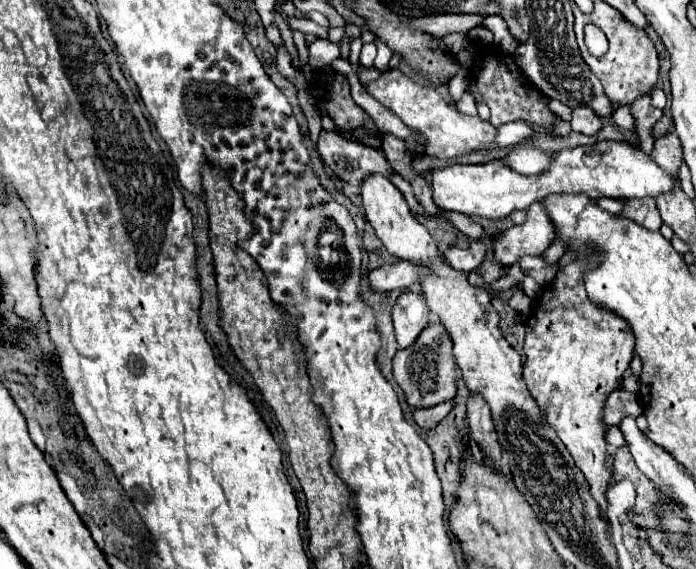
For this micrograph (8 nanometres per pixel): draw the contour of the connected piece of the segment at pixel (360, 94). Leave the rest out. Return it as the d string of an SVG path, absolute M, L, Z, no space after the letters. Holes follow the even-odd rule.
M339 58L335 60L331 66L341 74L344 74L348 78L350 86L352 86L352 98L354 102L374 120L376 128L380 134L392 134L396 138L408 138L412 136L412 130L408 126L402 124L402 120L398 120L398 116L394 116L394 112L390 112L386 106L382 106L378 100L374 100L360 84L358 80L358 74L354 72L350 63L347 60ZM340 64L340 65L336 65Z

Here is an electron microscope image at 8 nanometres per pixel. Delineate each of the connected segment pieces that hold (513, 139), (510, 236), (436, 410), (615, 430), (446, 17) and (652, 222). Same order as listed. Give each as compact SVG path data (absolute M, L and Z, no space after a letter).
M516 120L516 122L508 122L508 124L502 124L498 128L498 144L502 146L508 146L508 144L516 144L518 140L524 140L526 136L536 136L538 130L530 124L530 122L524 122L524 120Z
M536 202L528 210L528 218L520 226L512 226L492 242L492 254L500 266L512 266L522 256L540 256L554 240L554 226L542 206Z
M454 400L444 402L444 404L438 404L434 408L416 408L414 410L414 420L422 428L434 428L452 410L454 410Z
M610 426L610 428L608 428L606 440L608 440L608 444L610 444L610 446L614 446L612 450L616 450L616 448L620 448L620 446L624 446L624 444L626 444L626 442L624 442L624 436L620 434L620 428L618 428L618 426Z
M442 14L442 16L422 16L412 20L412 26L436 36L436 40L442 40L446 34L452 32L468 32L474 26L482 22L482 16L456 16L456 14Z
M628 200L626 208L620 216L634 220L648 230L660 230L660 226L662 226L654 200Z

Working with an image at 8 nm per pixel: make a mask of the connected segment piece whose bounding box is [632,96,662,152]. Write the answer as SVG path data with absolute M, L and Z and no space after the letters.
M642 96L638 98L638 102L634 102L632 106L632 116L634 116L634 128L636 134L640 138L640 148L644 148L644 152L652 150L654 144L654 136L652 136L652 128L656 124L656 120L662 116L662 110L652 106L650 96Z

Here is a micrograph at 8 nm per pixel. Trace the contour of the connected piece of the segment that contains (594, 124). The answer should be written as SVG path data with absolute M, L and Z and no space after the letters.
M578 106L578 108L570 108L572 110L572 118L570 118L570 126L572 130L576 132L582 132L582 134L596 134L602 124L600 124L600 118L586 106Z

